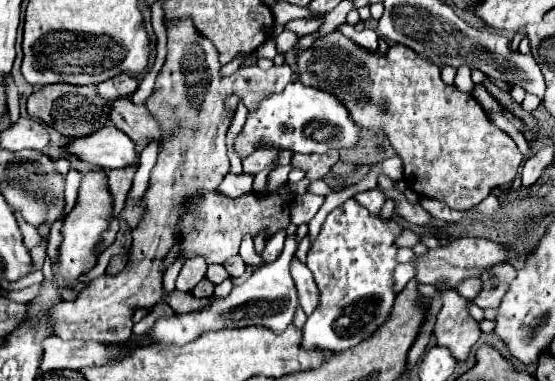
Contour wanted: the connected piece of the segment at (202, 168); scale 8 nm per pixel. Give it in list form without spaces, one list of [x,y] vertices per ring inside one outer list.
[[[171,19],[171,25],[167,25],[167,57],[163,63],[163,69],[157,75],[155,89],[151,97],[145,101],[145,107],[161,127],[161,143],[159,143],[159,155],[157,163],[151,171],[149,187],[143,195],[143,203],[147,207],[143,219],[137,223],[133,231],[129,261],[125,269],[117,275],[101,275],[93,279],[77,299],[59,303],[55,307],[55,319],[59,319],[59,327],[55,327],[55,335],[63,339],[95,339],[95,341],[125,341],[131,337],[133,327],[133,313],[141,307],[153,307],[163,297],[163,261],[177,243],[175,227],[185,213],[185,205],[191,203],[197,195],[203,191],[213,191],[223,177],[229,173],[229,157],[227,157],[227,145],[225,135],[229,131],[229,125],[233,121],[233,115],[237,111],[237,105],[243,101],[247,109],[255,107],[263,95],[279,93],[285,89],[289,81],[293,81],[293,69],[283,63],[275,65],[269,71],[259,69],[257,65],[241,67],[233,75],[221,75],[221,63],[219,53],[215,51],[215,45],[197,31],[195,23],[185,19]]]

